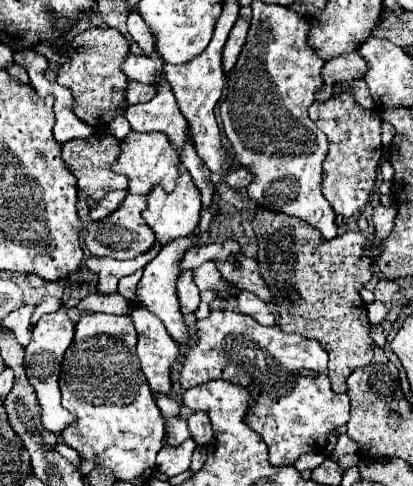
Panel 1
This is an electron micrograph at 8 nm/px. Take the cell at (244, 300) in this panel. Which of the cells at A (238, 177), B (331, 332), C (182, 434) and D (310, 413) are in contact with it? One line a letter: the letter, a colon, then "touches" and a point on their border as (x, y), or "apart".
A: apart
B: touches (277, 316)
C: apart
D: touches (251, 316)

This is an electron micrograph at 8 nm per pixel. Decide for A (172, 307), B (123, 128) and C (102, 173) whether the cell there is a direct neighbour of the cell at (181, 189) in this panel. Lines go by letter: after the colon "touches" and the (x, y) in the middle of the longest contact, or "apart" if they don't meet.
A: touches (178, 238)
B: apart
C: apart

